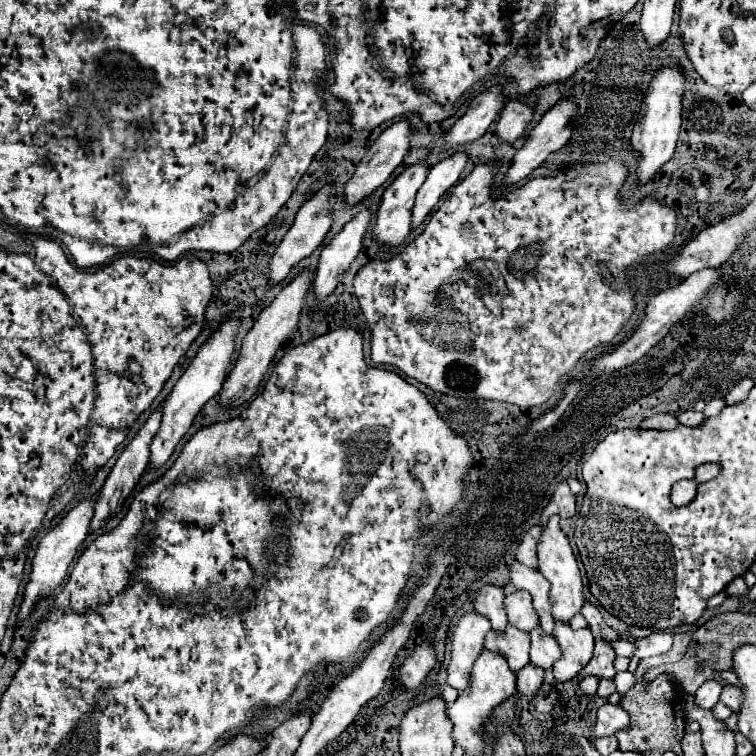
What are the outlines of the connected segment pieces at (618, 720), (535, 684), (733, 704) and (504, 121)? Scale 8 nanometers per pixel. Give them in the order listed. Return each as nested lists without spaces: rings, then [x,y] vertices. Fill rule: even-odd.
[[[605,702],[597,710],[597,722],[595,722],[595,736],[611,736],[619,728],[627,728],[629,716],[619,704]]]
[[[529,662],[529,664],[523,666],[515,676],[517,676],[517,690],[519,690],[521,694],[529,696],[529,694],[533,694],[533,692],[541,686],[541,682],[543,682],[543,668],[533,666],[533,664]]]
[[[725,684],[721,690],[721,702],[737,712],[737,708],[741,704],[741,690],[735,684]]]
[[[511,100],[505,104],[503,112],[497,118],[497,126],[495,126],[495,134],[501,142],[515,142],[517,138],[523,136],[523,130],[527,128],[527,124],[533,118],[533,108],[523,104],[521,100]]]

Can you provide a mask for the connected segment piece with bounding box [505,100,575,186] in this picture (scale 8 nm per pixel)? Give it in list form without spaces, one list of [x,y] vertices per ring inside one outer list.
[[[561,100],[539,120],[521,150],[513,156],[511,166],[505,174],[505,186],[527,178],[531,170],[535,170],[547,160],[549,154],[557,152],[567,144],[567,140],[571,138],[571,116],[575,116],[575,106],[571,102]]]

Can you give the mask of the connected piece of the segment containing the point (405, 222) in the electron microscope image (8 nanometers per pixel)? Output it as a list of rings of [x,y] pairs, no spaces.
[[[421,164],[407,168],[383,192],[375,218],[375,228],[371,232],[373,240],[379,246],[397,248],[411,232],[411,204],[415,202],[415,192],[427,178],[427,170],[429,168]]]

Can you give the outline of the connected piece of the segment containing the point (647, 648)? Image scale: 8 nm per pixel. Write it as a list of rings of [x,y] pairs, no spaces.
[[[653,632],[647,638],[641,638],[635,642],[635,658],[643,660],[649,656],[659,656],[665,654],[673,644],[673,634],[671,632]]]

